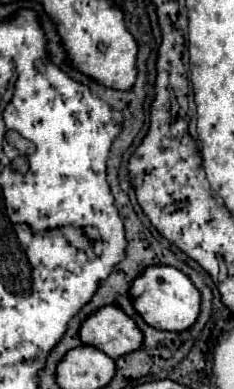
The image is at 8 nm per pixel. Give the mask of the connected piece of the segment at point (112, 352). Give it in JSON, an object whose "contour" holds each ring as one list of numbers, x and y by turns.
{"contour":[[105,305,105,309,97,309,97,313,91,313,81,323,79,339,85,345,91,345,91,347,103,351,111,359,117,359,117,357,121,357,125,353,131,353,131,351,139,349,141,343,143,343,143,335,139,331,139,327,135,325,135,321,131,317,127,317,125,313,121,313,121,309,117,309,115,305]]}

